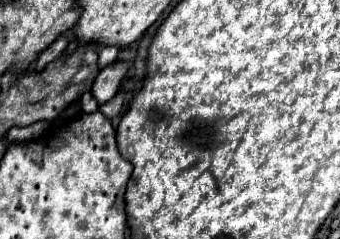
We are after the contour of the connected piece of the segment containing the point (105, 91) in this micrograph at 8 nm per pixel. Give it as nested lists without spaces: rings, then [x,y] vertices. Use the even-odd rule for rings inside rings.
[[[121,61],[113,63],[111,67],[105,67],[103,71],[99,71],[99,75],[97,75],[97,79],[91,87],[93,97],[97,97],[99,103],[107,103],[109,99],[113,99],[125,71],[127,71],[127,63],[121,63]]]

